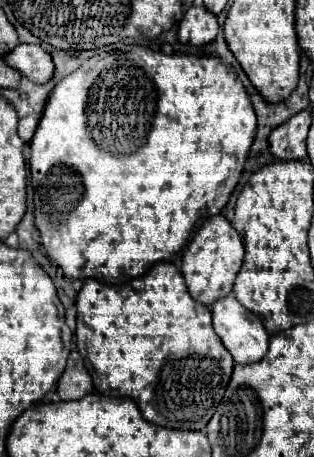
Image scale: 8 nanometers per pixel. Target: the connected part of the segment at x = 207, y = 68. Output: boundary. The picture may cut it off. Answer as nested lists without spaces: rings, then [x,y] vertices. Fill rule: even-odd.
[[[136,46],[132,52],[98,52],[86,60],[78,70],[62,78],[52,90],[44,114],[38,122],[36,134],[30,142],[30,178],[34,184],[34,220],[40,232],[40,242],[48,252],[48,258],[64,270],[68,278],[98,278],[108,284],[118,284],[142,276],[152,264],[168,260],[172,254],[180,252],[198,222],[208,216],[220,214],[230,194],[234,192],[248,150],[256,136],[256,114],[250,96],[240,82],[240,78],[218,58],[218,56],[196,56],[196,54],[164,54],[154,52],[146,46]]]

